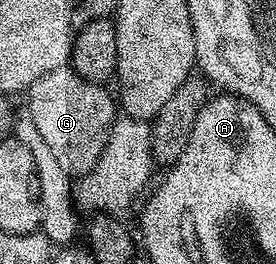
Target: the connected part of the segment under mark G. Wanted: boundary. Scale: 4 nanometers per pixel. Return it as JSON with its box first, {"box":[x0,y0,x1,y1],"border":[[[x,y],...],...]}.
{"box":[25,65,117,176],"border":[[[65,65],[53,72],[45,72],[41,80],[25,91],[25,105],[32,114],[37,131],[49,144],[54,159],[70,176],[88,174],[93,164],[101,160],[101,152],[105,152],[109,132],[117,117],[116,99],[107,89],[106,85],[85,80],[70,65]]]}

